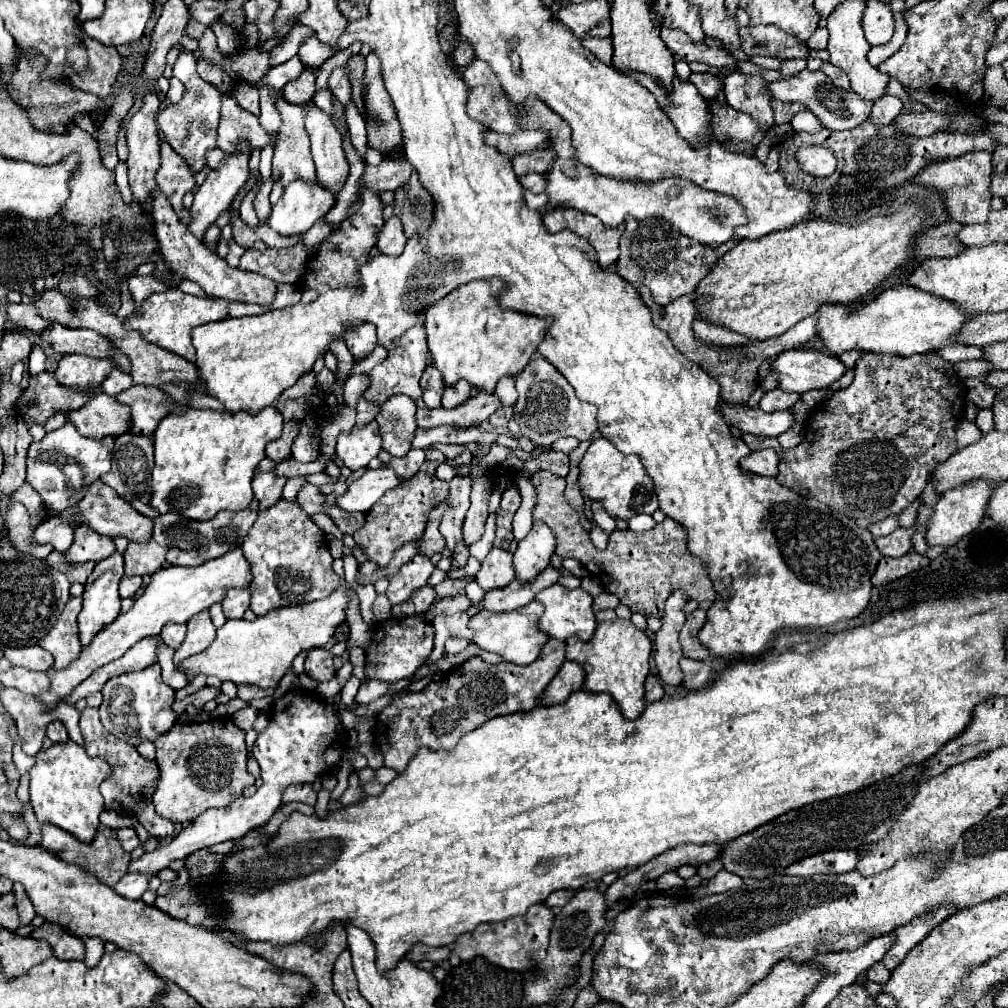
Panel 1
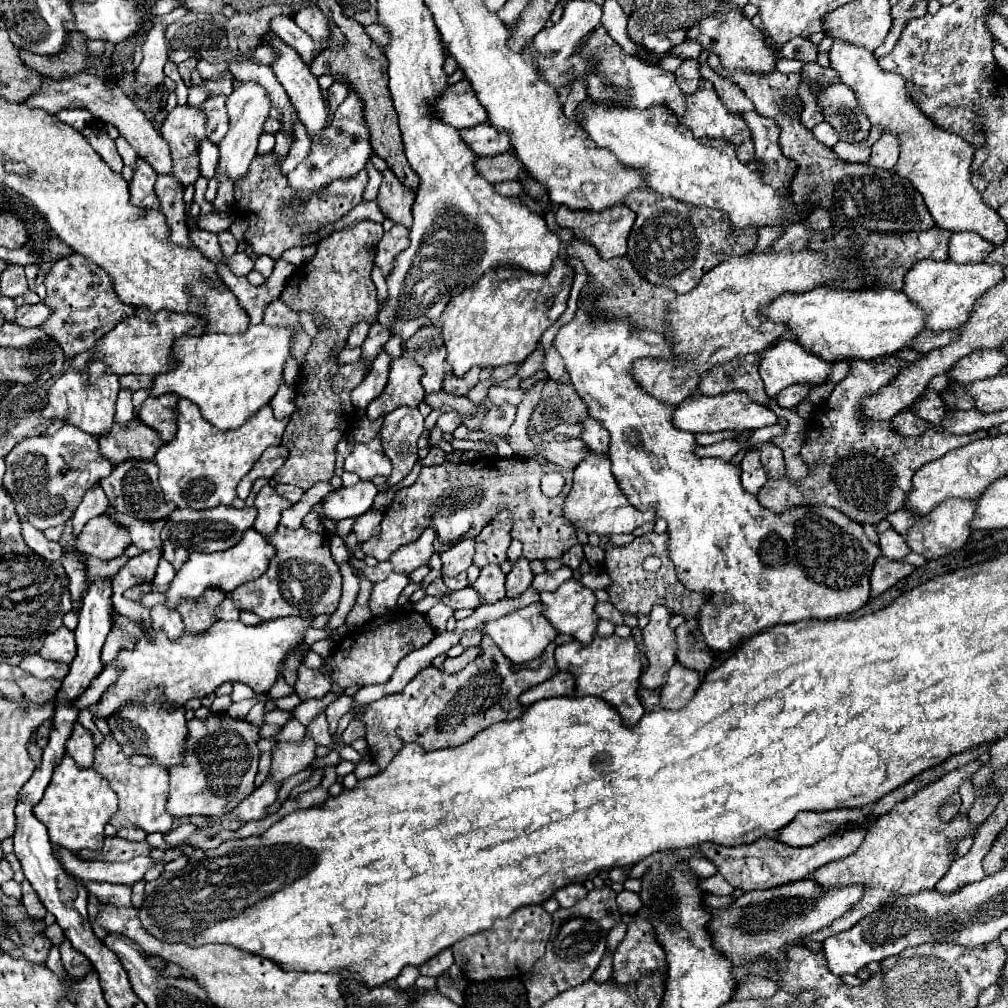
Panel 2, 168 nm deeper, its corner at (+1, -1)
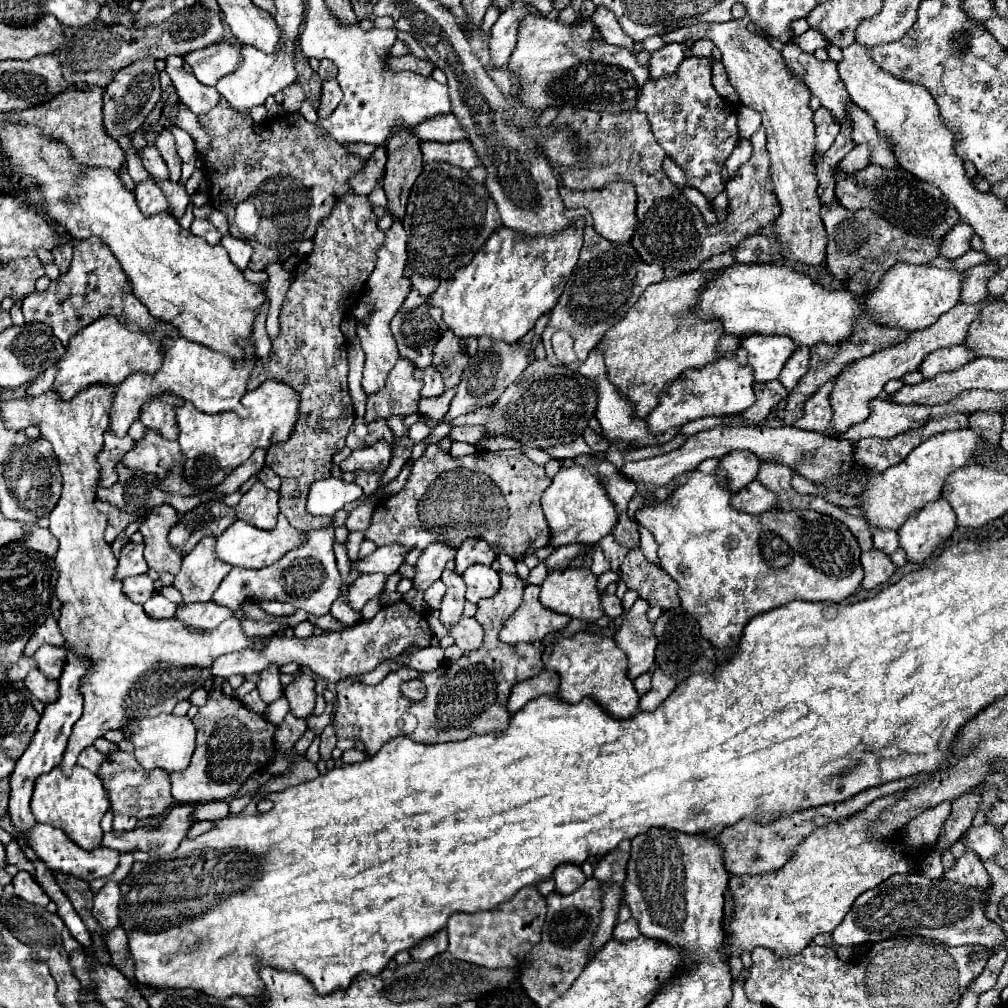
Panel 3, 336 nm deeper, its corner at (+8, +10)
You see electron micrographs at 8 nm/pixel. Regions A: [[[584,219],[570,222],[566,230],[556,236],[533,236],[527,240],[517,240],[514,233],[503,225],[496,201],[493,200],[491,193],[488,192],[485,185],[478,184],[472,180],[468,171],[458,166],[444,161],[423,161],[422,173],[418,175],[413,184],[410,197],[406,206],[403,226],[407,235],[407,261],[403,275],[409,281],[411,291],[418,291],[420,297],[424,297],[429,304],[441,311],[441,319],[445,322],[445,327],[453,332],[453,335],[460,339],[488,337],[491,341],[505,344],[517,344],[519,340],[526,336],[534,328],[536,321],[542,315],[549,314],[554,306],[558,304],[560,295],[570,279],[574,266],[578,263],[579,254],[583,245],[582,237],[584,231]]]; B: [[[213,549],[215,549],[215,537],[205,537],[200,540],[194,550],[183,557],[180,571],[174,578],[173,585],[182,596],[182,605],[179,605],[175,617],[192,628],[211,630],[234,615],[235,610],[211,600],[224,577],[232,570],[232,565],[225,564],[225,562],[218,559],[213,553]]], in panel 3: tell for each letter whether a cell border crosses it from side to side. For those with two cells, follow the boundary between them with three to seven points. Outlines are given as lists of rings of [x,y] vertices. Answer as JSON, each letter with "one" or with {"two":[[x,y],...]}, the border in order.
{"A":{"two":[[504,226],[485,240],[483,246],[466,265],[444,279],[429,296],[428,301]]},"B":{"two":[[210,600],[195,601],[182,605]]}}

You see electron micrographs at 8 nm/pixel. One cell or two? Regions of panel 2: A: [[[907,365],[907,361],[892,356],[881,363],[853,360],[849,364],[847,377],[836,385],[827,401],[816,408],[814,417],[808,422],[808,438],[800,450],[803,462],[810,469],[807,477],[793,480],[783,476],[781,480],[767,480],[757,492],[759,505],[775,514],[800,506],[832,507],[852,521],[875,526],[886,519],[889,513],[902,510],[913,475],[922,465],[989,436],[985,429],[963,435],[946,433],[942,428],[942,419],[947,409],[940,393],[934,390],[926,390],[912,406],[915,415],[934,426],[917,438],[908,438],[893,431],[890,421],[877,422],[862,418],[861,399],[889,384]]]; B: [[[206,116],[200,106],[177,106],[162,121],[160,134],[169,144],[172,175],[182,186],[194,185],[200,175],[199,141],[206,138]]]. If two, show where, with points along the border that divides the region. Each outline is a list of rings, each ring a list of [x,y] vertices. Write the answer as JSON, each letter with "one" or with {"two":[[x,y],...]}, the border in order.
{"A":"one","B":"one"}

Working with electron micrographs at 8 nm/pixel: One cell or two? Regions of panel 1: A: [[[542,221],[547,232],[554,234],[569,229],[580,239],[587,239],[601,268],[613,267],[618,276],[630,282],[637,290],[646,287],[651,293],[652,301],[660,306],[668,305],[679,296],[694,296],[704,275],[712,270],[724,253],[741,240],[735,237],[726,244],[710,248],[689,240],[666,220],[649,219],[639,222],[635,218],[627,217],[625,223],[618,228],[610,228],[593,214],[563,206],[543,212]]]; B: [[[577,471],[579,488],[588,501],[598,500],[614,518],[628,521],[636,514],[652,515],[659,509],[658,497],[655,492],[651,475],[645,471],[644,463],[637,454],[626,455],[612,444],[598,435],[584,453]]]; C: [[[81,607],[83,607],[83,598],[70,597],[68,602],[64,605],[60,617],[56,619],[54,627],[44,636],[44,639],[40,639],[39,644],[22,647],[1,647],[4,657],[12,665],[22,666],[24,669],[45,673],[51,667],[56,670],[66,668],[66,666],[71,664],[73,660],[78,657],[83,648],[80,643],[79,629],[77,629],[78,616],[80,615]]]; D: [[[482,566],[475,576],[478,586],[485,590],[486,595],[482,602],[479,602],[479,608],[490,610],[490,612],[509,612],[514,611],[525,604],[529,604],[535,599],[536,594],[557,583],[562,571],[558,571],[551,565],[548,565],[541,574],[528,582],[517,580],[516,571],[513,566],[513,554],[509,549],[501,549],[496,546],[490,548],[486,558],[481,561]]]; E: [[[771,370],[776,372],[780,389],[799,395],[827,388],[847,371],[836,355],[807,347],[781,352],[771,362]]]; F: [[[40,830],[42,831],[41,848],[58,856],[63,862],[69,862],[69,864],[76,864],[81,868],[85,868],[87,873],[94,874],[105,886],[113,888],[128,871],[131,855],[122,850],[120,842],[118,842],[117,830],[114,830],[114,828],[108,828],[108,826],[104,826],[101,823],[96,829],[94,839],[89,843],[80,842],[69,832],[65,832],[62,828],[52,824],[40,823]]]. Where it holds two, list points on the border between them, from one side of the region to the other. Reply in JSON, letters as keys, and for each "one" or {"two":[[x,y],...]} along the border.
{"A":{"two":[[625,223],[618,241],[619,253],[613,266]]},"B":"one","C":{"two":[[38,645],[43,647],[53,657],[53,666]]},"D":{"two":[[516,579],[514,578],[502,587],[486,592]]},"E":"one","F":"one"}

